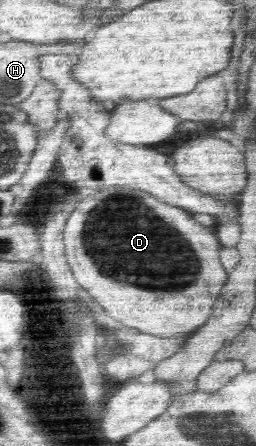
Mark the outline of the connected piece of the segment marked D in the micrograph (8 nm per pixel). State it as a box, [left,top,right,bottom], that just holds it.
[58,186,229,337]

